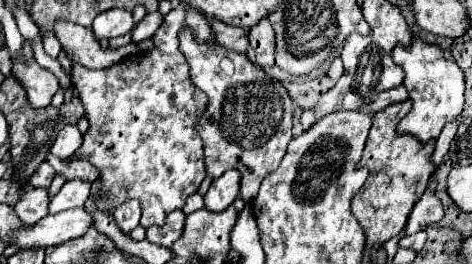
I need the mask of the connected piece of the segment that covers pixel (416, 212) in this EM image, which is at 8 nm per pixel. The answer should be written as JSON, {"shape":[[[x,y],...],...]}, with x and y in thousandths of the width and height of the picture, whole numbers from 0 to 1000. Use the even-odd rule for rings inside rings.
{"shape":[[[905,708],[905,723],[892,739],[892,754],[879,769],[867,845],[858,860],[858,890],[875,890],[883,875],[892,875],[892,860],[905,860],[913,845],[926,845],[939,822],[939,777],[930,761],[930,746],[913,723],[913,708]]]}

